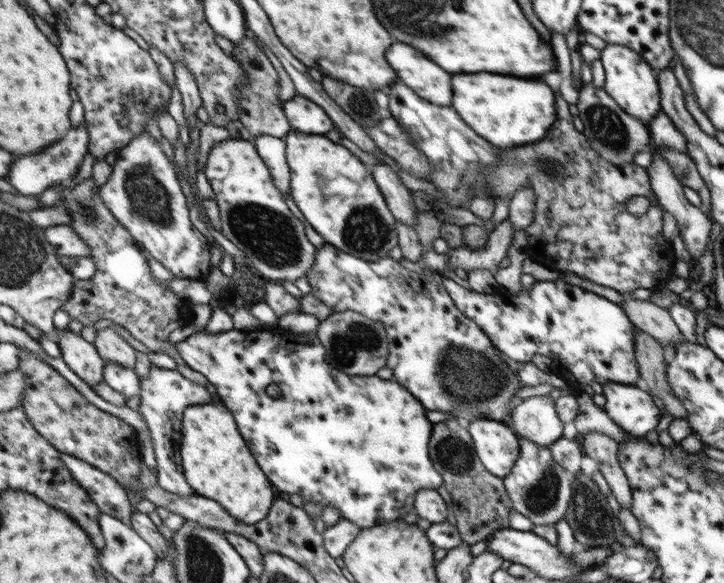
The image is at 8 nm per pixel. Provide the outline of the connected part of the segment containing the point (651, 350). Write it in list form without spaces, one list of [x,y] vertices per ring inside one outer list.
[[[635,326],[636,360],[647,390],[663,402],[667,417],[684,419],[688,411],[672,392],[667,379],[667,365],[664,362],[662,347],[663,345],[648,333]]]

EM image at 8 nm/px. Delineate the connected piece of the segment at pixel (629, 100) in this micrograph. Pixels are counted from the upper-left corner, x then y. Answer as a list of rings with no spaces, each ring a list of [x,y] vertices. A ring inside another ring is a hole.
[[[607,44],[599,59],[605,70],[604,91],[618,106],[630,116],[641,120],[645,125],[661,111],[659,86],[652,68],[640,54],[625,45]]]

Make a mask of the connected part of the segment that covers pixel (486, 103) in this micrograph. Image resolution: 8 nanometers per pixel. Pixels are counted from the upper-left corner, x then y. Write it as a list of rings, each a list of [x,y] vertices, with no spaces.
[[[454,74],[452,76],[452,106],[464,122],[482,138],[500,146],[520,146],[538,142],[546,136],[556,120],[556,100],[550,86],[524,78],[510,78],[500,74]]]

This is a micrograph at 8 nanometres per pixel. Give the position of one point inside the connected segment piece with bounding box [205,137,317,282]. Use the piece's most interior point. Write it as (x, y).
(254, 216)

